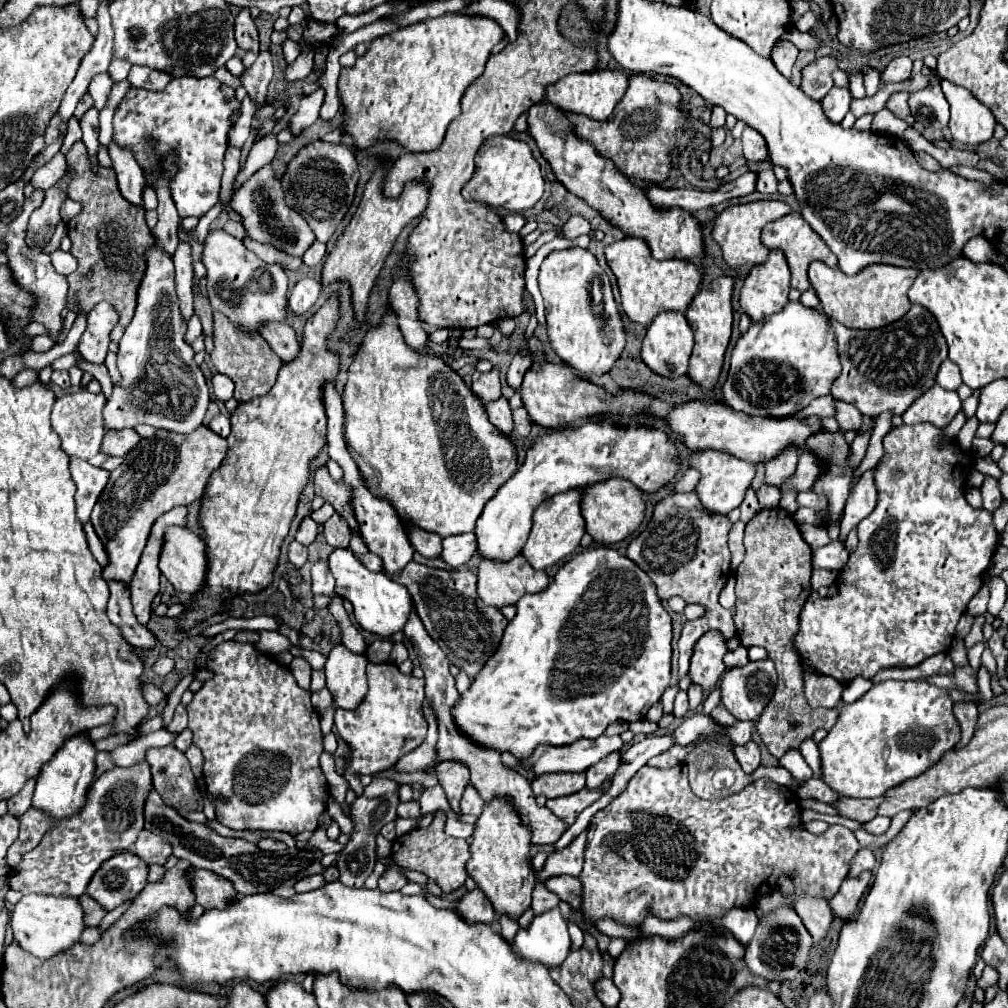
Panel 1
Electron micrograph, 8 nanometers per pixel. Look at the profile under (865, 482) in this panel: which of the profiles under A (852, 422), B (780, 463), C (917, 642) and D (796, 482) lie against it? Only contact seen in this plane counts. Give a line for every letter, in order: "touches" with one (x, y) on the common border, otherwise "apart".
A: apart
B: apart
C: touches (877, 498)
D: apart

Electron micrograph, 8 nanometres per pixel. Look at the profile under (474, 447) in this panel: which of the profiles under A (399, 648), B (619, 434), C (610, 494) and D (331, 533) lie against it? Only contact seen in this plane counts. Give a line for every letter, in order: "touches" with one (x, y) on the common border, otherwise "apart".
A: apart
B: touches (493, 496)
C: apart
D: apart

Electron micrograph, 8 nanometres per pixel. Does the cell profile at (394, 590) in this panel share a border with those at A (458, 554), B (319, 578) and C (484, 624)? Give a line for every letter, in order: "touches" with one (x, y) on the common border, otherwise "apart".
A: apart
B: touches (331, 573)
C: touches (406, 588)

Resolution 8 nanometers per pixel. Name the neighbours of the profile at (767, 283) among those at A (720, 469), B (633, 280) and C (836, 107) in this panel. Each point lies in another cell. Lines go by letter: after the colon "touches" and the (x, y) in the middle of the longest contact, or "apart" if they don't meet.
A: apart
B: apart
C: apart

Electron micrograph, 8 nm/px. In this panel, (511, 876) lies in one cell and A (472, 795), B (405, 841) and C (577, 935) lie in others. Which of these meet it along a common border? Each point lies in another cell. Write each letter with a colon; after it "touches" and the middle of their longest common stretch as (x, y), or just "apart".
A: touches (482, 808)
B: touches (468, 859)
C: apart

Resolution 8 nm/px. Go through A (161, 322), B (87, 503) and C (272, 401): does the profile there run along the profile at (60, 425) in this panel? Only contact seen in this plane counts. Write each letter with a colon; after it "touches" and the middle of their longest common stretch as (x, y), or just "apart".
A: touches (102, 415)
B: touches (79, 458)
C: apart

